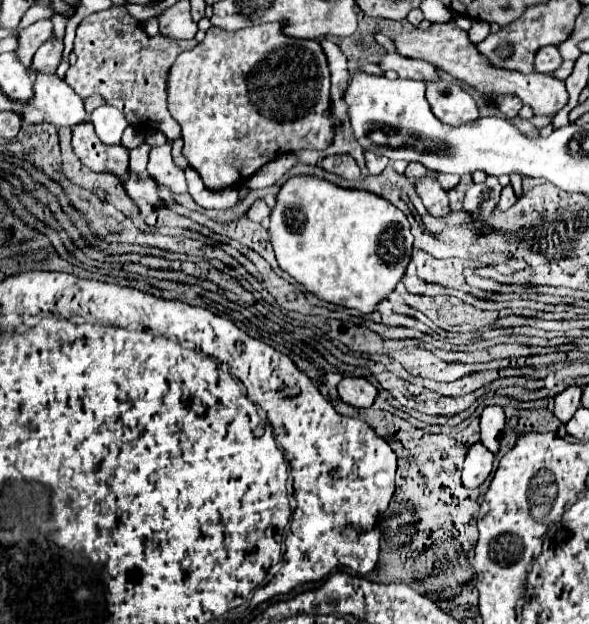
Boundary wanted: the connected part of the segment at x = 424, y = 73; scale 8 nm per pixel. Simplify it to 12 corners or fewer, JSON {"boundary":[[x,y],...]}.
{"boundary":[[381,57],[383,71],[393,69],[403,79],[437,81],[437,69],[425,61]]}

